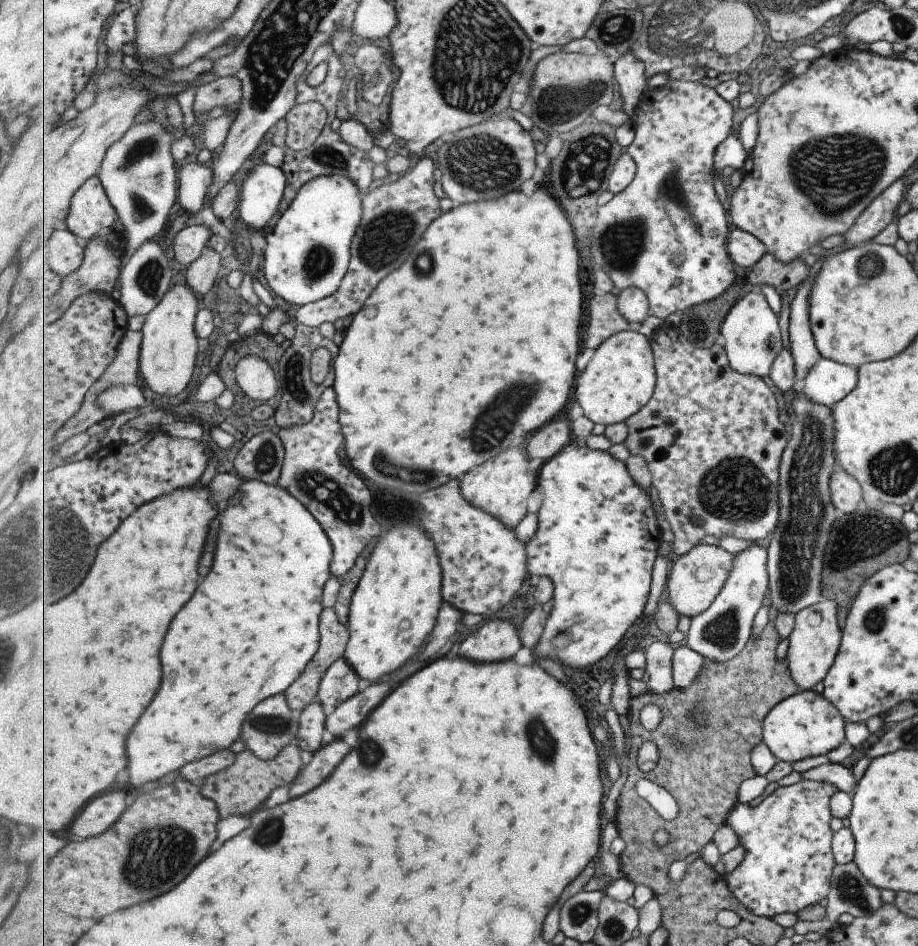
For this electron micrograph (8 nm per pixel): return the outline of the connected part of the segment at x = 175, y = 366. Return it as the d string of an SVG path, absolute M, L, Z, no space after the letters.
M181 278L168 290L157 308L145 317L141 328L144 339L140 354L140 372L149 388L161 396L177 400L177 396L193 380L199 356L196 316L200 309L199 295Z

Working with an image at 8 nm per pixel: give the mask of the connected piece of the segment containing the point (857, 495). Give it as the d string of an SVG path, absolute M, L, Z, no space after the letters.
M841 468L832 474L829 480L829 490L833 494L831 496L832 505L837 506L837 510L841 510L845 514L857 510L857 506L863 502L859 483Z

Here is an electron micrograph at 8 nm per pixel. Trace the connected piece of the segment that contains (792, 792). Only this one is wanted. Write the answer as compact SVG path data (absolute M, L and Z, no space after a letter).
M801 779L792 785L775 789L754 808L748 804L737 803L728 816L727 825L731 825L740 836L745 857L726 879L734 895L749 910L760 917L771 919L785 912L801 912L801 908L825 898L833 868L832 850L829 850L829 798L832 794L835 794L835 788L828 782Z

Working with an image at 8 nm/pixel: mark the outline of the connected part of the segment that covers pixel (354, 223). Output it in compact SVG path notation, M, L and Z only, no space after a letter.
M321 175L315 177L313 180L306 182L295 200L291 203L291 206L274 222L273 227L265 234L266 246L263 252L263 270L266 277L267 284L273 290L275 294L279 296L279 301L283 304L297 304L302 307L309 303L315 303L321 299L327 298L332 294L335 294L340 289L341 283L348 274L350 267L350 261L352 260L352 244L356 238L357 230L360 229L362 218L364 217L364 198L360 186L347 175Z

